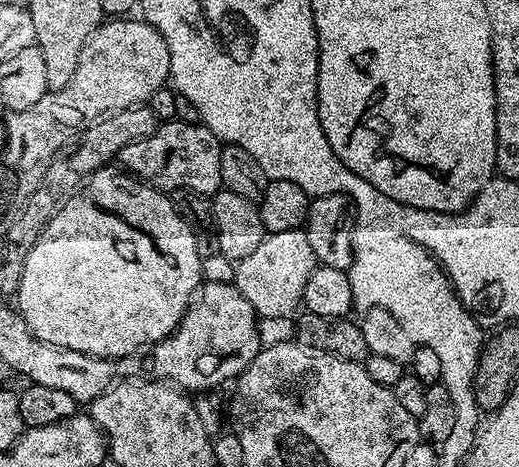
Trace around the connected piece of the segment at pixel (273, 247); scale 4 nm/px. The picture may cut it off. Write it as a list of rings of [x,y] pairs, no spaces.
[[[305,230],[269,233],[260,241],[260,245],[256,245],[254,252],[237,260],[235,267],[238,268],[234,271],[232,282],[244,301],[248,301],[248,305],[252,305],[254,312],[262,319],[281,315],[290,317],[299,310],[304,285],[308,285],[308,277],[312,277],[317,266],[319,262],[312,253],[312,245]]]

